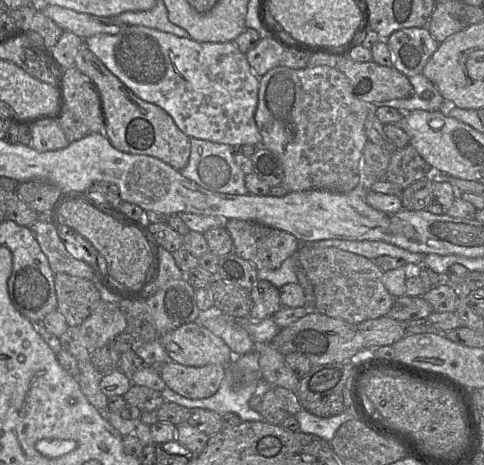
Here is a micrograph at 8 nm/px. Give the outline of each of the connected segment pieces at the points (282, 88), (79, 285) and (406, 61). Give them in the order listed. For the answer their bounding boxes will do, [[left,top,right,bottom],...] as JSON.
[[254,65,376,194],[55,273,102,327],[381,27,440,78]]

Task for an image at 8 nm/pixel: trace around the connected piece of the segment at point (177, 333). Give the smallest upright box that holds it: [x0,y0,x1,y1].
[158,323,235,366]

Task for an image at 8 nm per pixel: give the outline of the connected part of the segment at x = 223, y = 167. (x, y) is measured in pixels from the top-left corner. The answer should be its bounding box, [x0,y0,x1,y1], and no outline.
[180,138,249,195]

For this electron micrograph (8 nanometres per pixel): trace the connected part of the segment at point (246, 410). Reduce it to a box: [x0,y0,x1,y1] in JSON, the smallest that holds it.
[161,369,263,421]

